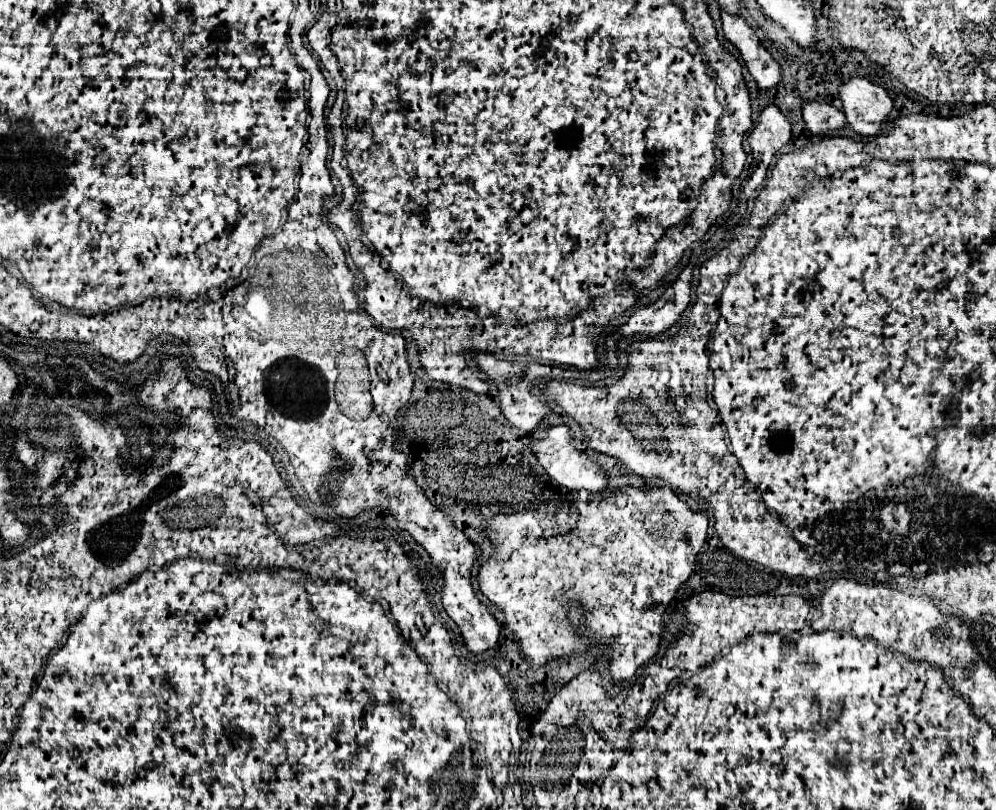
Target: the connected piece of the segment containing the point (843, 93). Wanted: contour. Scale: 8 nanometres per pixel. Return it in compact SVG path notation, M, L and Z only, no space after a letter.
M850 78L840 84L838 96L842 100L842 112L848 126L860 136L874 136L894 108L888 92L866 78Z

